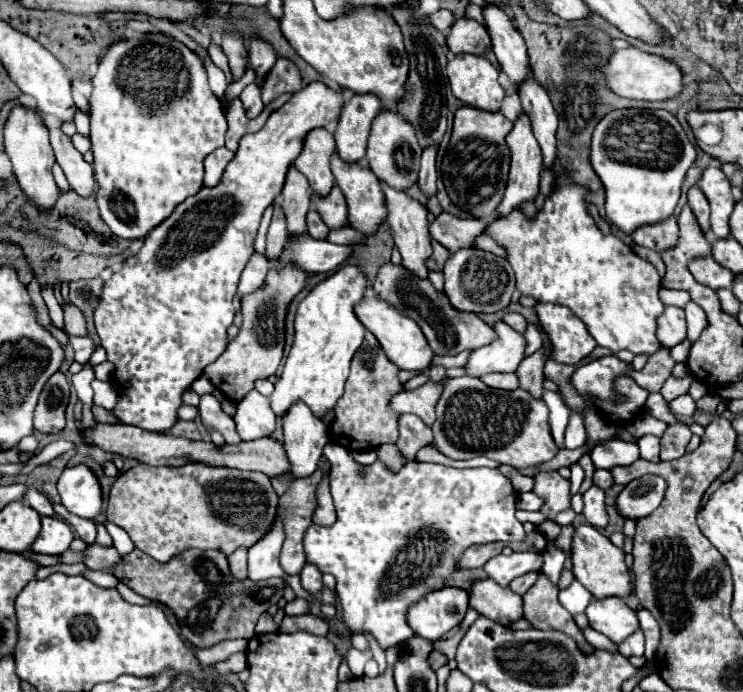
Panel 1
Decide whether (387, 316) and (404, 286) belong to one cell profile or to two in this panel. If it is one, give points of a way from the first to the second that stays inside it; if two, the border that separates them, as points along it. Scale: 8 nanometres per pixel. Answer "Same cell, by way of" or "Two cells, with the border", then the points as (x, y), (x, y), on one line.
Two cells, with the border (371, 292), (379, 296), (384, 302), (390, 303), (397, 311), (400, 311), (400, 314), (406, 315), (406, 318), (411, 318), (415, 321), (424, 333)

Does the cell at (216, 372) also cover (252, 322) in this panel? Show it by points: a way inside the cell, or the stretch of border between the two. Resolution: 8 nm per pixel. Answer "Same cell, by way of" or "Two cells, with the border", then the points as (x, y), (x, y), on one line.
Same cell, by way of (247, 360)

